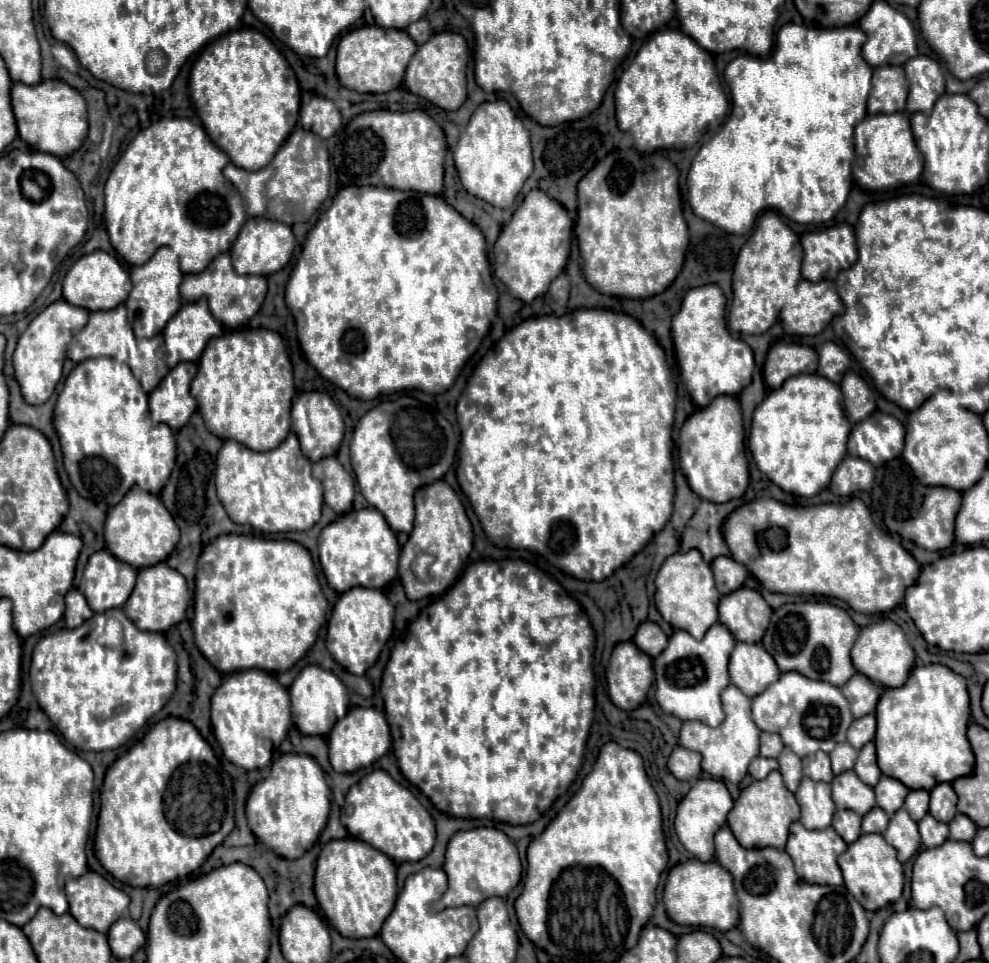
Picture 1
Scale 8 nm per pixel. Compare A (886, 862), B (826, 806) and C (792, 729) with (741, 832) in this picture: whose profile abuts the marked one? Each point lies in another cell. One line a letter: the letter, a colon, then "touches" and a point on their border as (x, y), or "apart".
A: apart
B: touches (798, 804)
C: apart

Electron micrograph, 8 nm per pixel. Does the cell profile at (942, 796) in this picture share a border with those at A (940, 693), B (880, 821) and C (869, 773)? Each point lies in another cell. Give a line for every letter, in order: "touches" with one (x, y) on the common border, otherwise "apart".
A: touches (938, 783)
B: apart
C: apart

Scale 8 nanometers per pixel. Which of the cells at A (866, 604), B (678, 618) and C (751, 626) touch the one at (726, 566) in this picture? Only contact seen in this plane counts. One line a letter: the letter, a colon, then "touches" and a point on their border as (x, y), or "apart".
A: touches (740, 562)
B: touches (714, 581)
C: touches (732, 591)

